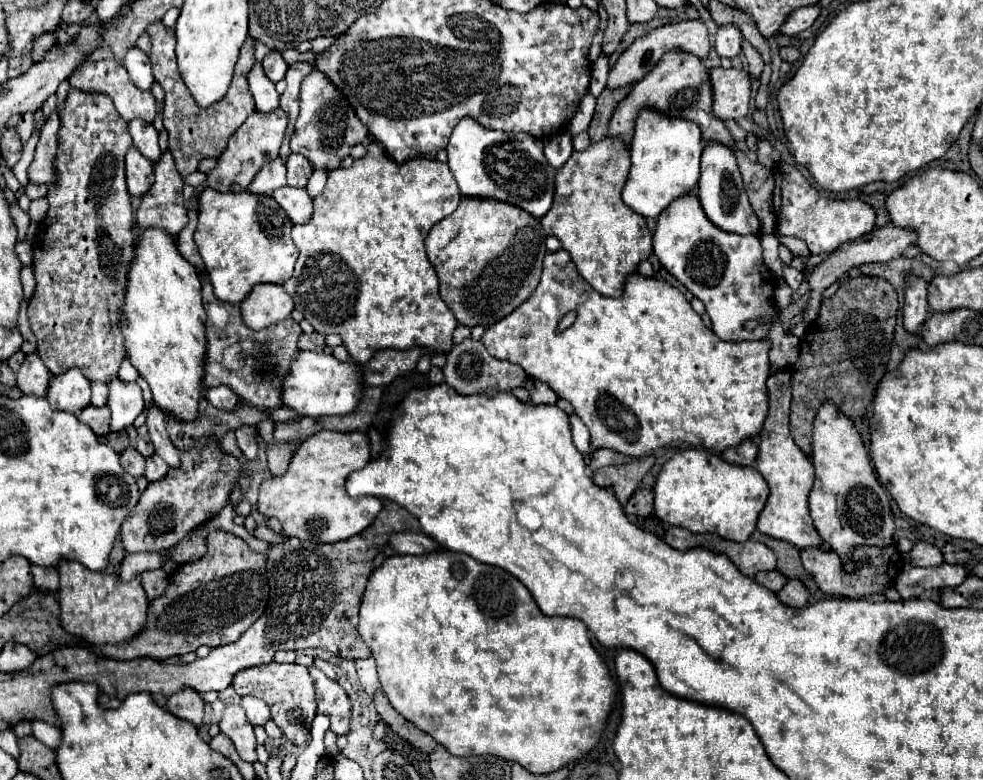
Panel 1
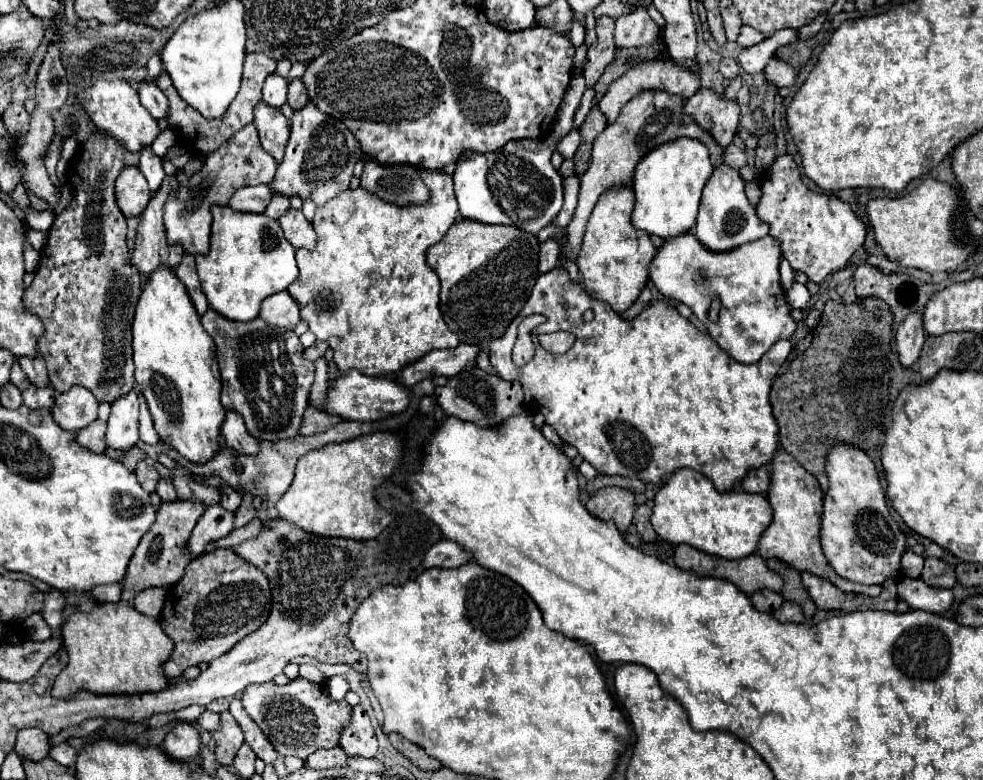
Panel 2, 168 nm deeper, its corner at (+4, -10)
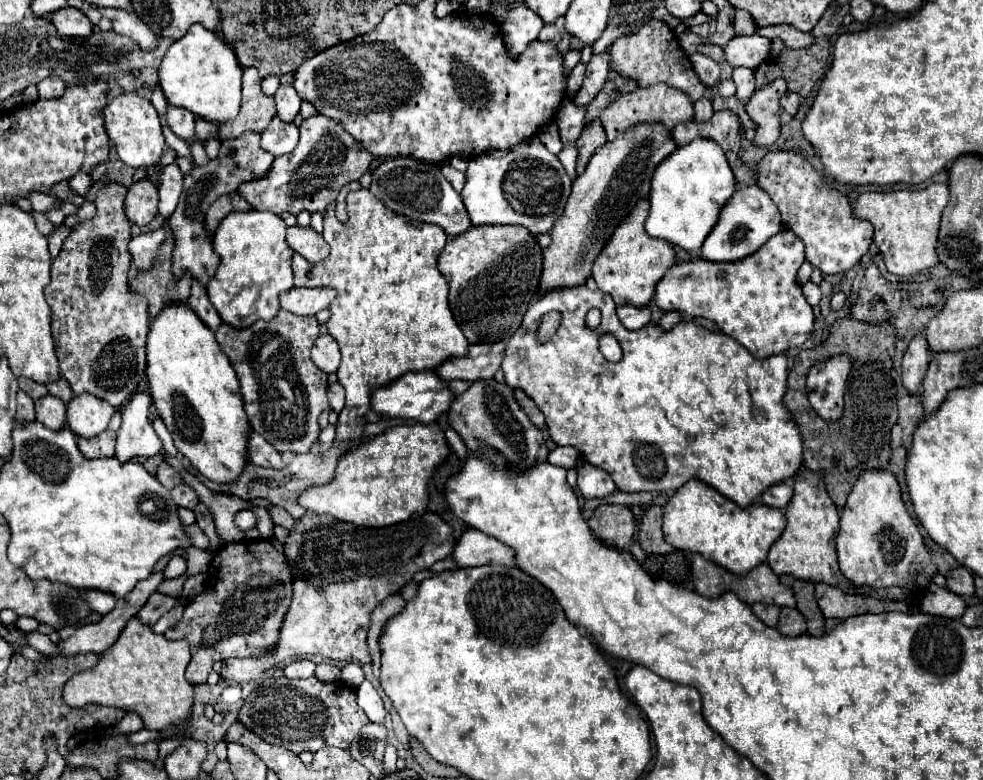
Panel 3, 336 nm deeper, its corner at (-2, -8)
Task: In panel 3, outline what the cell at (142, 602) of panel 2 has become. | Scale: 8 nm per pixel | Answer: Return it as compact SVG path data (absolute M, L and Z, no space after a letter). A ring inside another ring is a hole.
M154 592L150 598L148 598L148 602L140 608L140 612L138 612L138 618L144 622L144 624L156 624L156 620L164 614L164 612L168 612L172 606L176 604L176 600L174 598L170 598L170 596L166 596L166 594L160 594L160 592Z

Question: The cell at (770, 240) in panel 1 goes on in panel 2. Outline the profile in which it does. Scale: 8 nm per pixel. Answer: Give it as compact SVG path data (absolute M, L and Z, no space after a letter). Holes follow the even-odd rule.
M782 258L782 264L780 264L780 280L782 280L784 290L788 290L794 284L794 276L796 276L796 272L790 268L788 260Z

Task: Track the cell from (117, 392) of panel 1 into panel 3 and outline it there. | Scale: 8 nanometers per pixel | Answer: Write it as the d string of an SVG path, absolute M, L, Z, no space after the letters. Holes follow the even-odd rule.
M134 392L132 398L124 404L122 426L116 440L116 458L120 462L128 462L136 456L148 458L162 450L162 442L148 420L150 406L152 398L146 392Z

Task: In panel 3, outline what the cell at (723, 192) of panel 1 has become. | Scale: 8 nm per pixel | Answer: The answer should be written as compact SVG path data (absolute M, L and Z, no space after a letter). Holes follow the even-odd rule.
M746 186L736 188L732 198L720 208L720 216L716 226L712 228L712 234L704 240L702 246L702 258L712 262L734 262L750 256L756 252L770 236L774 236L782 228L780 214L774 206L774 202L768 198L768 194L758 186Z

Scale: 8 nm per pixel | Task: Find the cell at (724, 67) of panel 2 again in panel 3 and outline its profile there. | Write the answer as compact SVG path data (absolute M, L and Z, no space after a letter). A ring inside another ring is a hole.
M734 68L732 80L734 80L734 84L736 84L736 96L738 96L738 100L746 102L746 98L750 98L752 90L756 90L754 72L748 70L748 68Z

